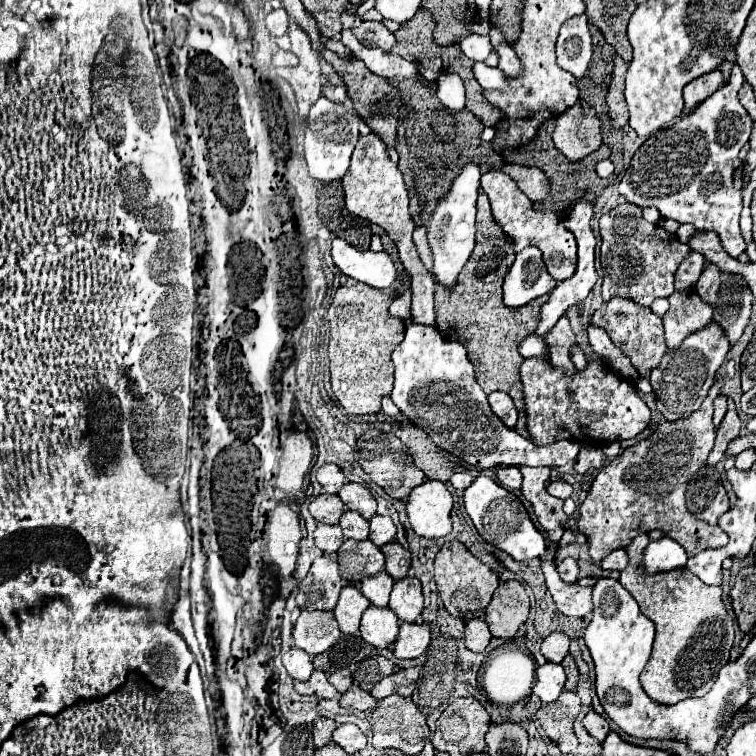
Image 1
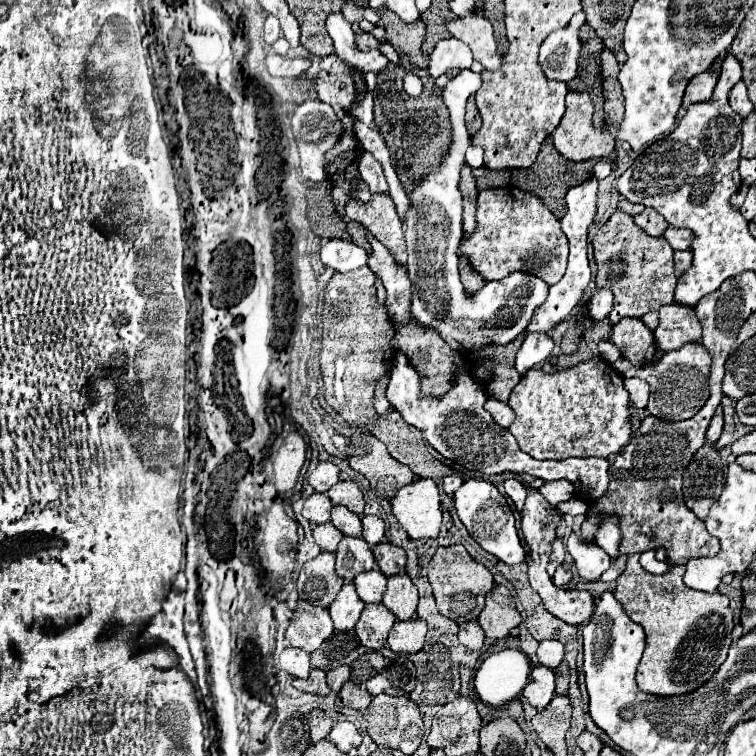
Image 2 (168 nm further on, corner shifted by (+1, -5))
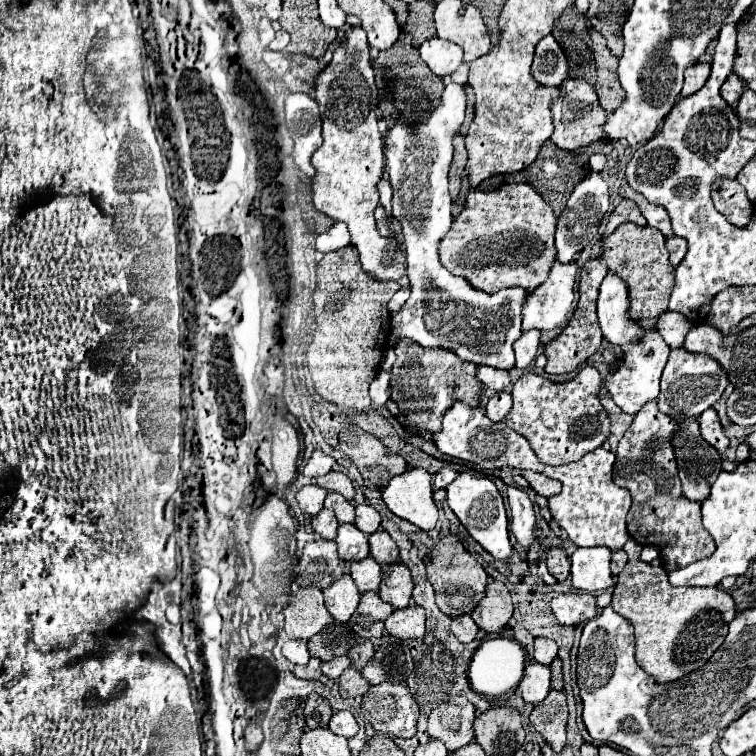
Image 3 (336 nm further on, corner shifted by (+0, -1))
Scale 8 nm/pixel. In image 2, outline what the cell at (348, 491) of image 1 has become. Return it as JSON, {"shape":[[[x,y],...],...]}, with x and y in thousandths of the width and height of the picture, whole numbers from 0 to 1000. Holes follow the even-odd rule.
{"shape":[[[448,636],[433,649],[433,657],[438,660],[440,668],[456,668],[462,676],[480,684],[480,671],[483,671],[480,652],[467,636]]]}

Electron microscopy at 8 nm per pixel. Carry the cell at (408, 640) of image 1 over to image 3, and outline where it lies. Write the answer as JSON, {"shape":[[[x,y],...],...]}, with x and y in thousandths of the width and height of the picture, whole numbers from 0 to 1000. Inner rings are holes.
{"shape":[[[553,800],[524,806],[511,819],[511,835],[524,845],[558,845],[563,827],[563,811]]]}

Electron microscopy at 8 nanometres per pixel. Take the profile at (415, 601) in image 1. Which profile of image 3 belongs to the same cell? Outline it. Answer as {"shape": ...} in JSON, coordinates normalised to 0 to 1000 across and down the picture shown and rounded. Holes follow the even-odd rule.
{"shape":[[[534,745],[511,747],[505,753],[505,774],[500,784],[511,798],[524,806],[540,803],[545,790],[545,763],[540,750]]]}

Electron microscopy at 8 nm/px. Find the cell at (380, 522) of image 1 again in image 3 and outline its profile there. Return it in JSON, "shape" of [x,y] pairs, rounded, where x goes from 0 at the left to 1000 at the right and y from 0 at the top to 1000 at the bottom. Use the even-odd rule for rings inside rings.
{"shape":[[[487,665],[471,668],[471,697],[484,708],[497,705],[503,700],[503,679]]]}

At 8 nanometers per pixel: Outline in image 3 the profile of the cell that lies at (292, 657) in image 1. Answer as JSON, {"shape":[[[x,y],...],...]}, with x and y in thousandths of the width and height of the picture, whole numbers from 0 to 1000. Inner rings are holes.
{"shape":[[[384,845],[373,853],[373,866],[386,874],[389,880],[405,880],[410,874],[410,864],[405,858],[405,848],[394,848],[394,845]]]}

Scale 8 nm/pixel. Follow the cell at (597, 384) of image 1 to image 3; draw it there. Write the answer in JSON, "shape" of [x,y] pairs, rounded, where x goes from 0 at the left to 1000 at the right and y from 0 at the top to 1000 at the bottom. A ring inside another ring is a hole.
{"shape":[[[772,483],[762,499],[746,504],[746,507],[735,507],[728,504],[720,496],[709,496],[709,493],[693,493],[677,512],[677,525],[680,525],[680,536],[675,541],[675,546],[669,549],[667,560],[675,562],[675,567],[680,567],[685,575],[690,575],[693,581],[698,581],[704,597],[712,602],[712,607],[722,615],[749,615],[754,610],[765,610],[770,607],[775,599],[796,591],[796,586],[804,583],[807,578],[807,554],[802,541],[794,533],[794,515],[796,515],[796,496],[786,483]]]}

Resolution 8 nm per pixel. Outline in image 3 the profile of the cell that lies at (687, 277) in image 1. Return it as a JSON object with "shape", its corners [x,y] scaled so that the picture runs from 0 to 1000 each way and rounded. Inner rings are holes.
{"shape":[[[886,313],[886,316],[881,316],[881,329],[886,335],[886,348],[892,353],[897,353],[897,348],[905,343],[905,337],[910,332],[910,321],[902,313]]]}

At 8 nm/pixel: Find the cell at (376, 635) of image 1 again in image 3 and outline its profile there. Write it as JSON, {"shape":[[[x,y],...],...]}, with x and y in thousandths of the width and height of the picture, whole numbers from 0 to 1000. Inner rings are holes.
{"shape":[[[495,782],[481,784],[471,811],[463,819],[463,829],[468,832],[468,837],[474,843],[481,843],[481,845],[505,843],[508,821],[513,819],[513,813],[519,813],[519,808],[521,808],[521,803],[508,798],[500,790],[500,784],[495,784]]]}

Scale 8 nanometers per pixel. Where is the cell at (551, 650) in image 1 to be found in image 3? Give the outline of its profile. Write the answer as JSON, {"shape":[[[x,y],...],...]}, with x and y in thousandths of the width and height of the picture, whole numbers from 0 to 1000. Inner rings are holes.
{"shape":[[[709,843],[706,845],[706,872],[717,880],[728,880],[738,866],[738,853],[730,845]]]}

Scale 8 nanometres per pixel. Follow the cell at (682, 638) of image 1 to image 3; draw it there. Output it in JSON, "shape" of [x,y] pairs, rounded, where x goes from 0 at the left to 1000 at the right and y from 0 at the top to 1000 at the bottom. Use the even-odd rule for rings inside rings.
{"shape":[[[839,713],[825,721],[833,739],[817,761],[810,803],[839,827],[844,880],[868,903],[886,903],[923,888],[958,851],[974,800],[968,787],[952,776],[892,776],[876,750],[844,739],[849,725]]]}

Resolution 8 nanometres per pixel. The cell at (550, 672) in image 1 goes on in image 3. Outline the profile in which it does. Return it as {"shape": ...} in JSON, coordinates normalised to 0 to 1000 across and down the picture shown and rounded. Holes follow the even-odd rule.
{"shape":[[[709,874],[696,880],[693,896],[690,896],[690,922],[693,922],[693,927],[712,933],[717,925],[722,925],[725,914],[728,914],[728,882],[714,880]]]}

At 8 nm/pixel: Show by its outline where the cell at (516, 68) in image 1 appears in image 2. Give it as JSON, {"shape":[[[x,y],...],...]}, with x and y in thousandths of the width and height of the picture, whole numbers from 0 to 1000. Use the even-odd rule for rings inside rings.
{"shape":[[[623,17],[615,22],[591,25],[589,36],[597,49],[612,54],[626,67],[626,78],[634,81],[642,91],[655,94],[657,89],[663,89],[663,73],[657,70],[652,33],[647,25]]]}

